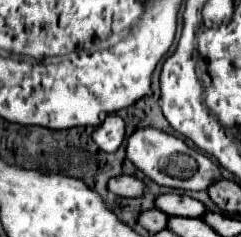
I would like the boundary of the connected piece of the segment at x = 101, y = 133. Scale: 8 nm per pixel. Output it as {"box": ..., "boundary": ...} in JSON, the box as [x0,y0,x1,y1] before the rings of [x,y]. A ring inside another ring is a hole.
{"box":[93,114,125,152],"boundary":[[[111,114],[105,122],[93,132],[93,140],[105,152],[115,152],[125,140],[125,122],[121,116]]]}

